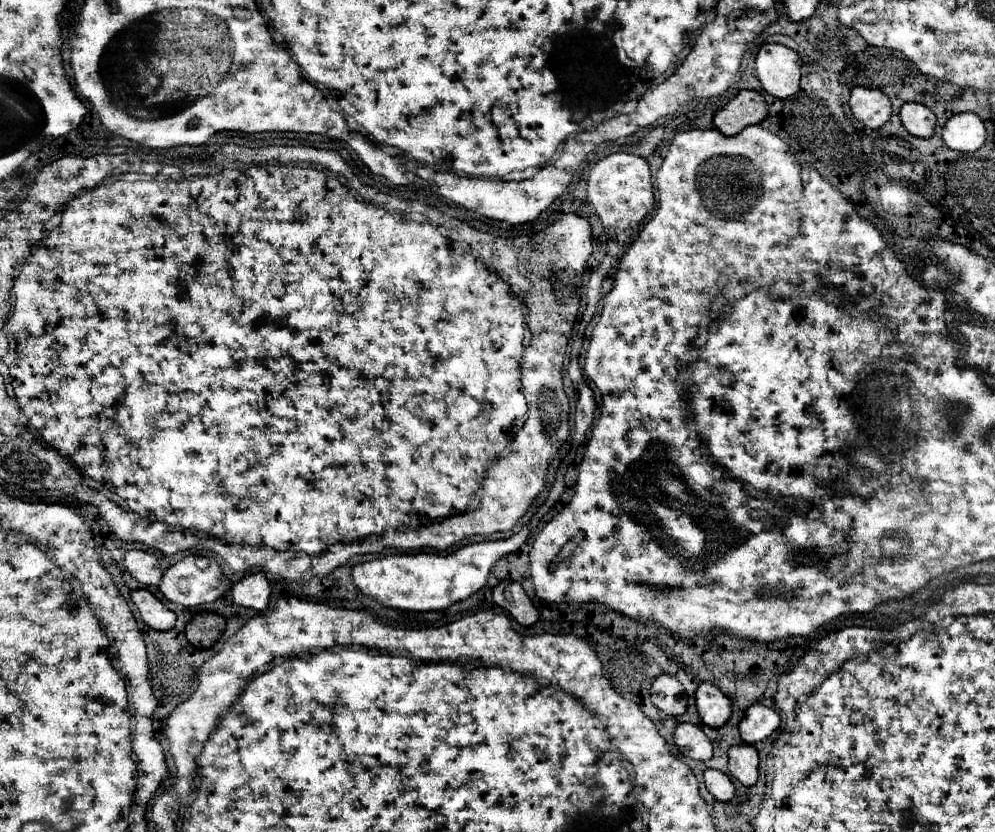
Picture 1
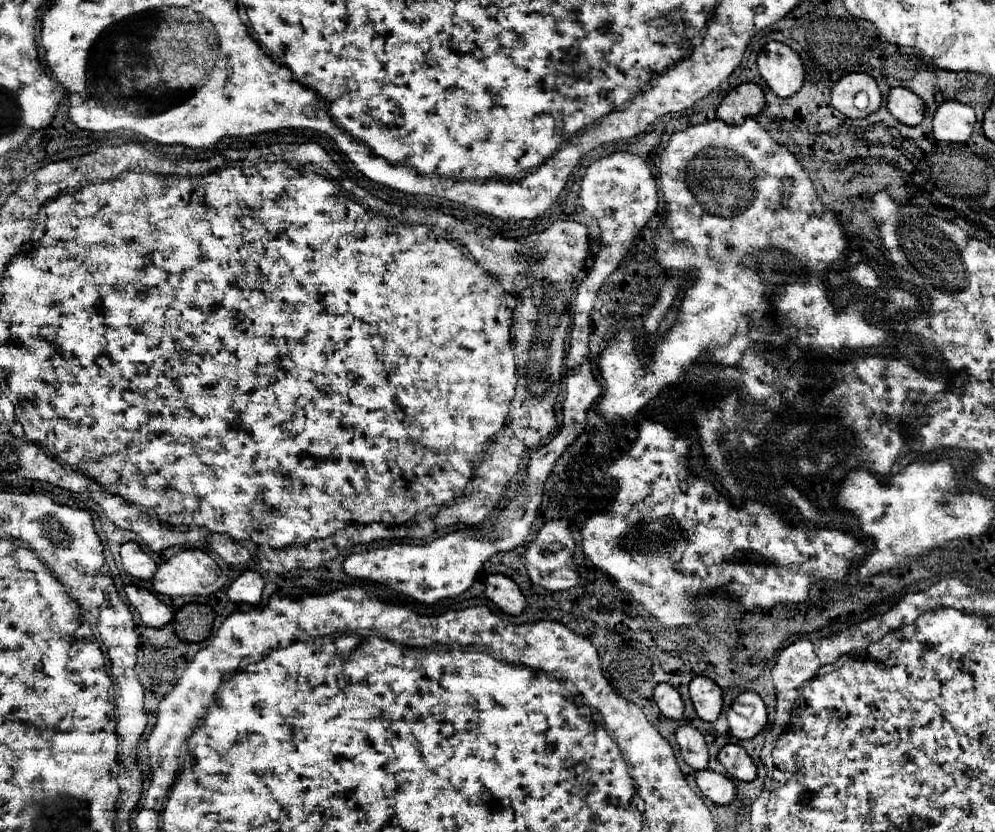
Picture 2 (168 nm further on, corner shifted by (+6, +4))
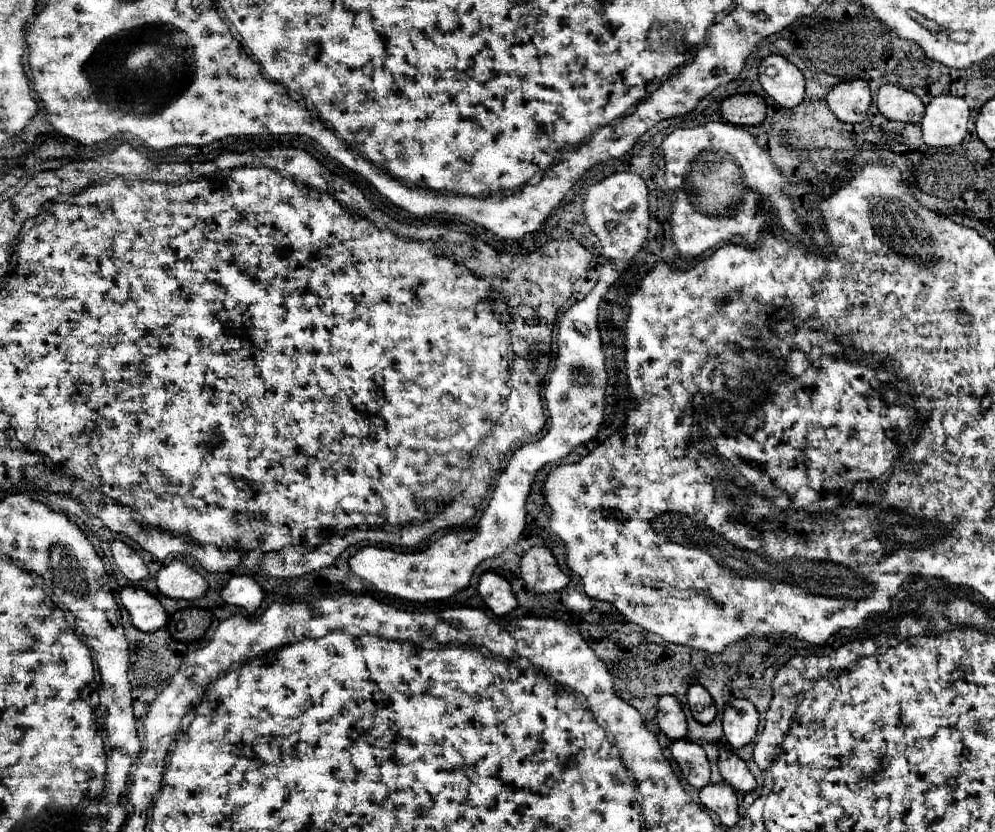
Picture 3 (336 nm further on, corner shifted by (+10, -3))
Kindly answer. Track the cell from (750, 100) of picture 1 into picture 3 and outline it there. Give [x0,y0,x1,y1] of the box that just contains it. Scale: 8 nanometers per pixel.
[722,94,766,126]

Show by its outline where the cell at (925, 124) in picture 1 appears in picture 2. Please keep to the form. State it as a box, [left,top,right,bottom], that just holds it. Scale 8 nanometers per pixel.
[888,87,924,125]

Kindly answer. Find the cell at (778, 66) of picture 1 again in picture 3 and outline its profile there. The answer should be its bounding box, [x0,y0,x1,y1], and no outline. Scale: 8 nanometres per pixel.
[760,56,804,108]

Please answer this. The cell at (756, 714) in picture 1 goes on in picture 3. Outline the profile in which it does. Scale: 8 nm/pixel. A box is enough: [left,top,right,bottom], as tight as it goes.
[724,700,758,748]

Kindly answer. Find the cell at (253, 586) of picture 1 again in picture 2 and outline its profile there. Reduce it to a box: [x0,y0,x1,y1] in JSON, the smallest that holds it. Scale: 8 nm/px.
[228,571,264,605]

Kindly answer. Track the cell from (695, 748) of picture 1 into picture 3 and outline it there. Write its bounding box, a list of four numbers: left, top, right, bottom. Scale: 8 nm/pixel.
[672,740,710,790]

